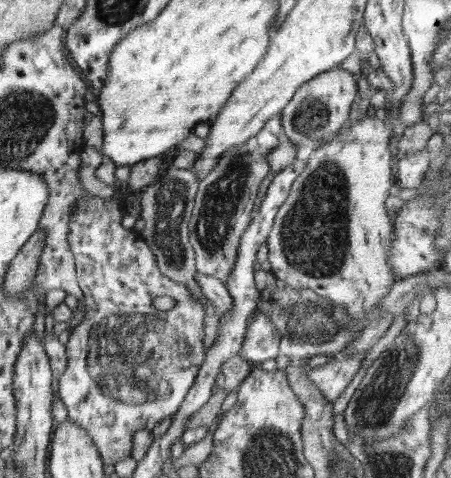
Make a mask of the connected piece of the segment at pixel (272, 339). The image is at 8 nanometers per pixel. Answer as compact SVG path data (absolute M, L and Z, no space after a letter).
M261 313L247 325L246 335L238 355L245 363L260 364L266 360L276 359L279 355L280 333L278 333L269 318Z

